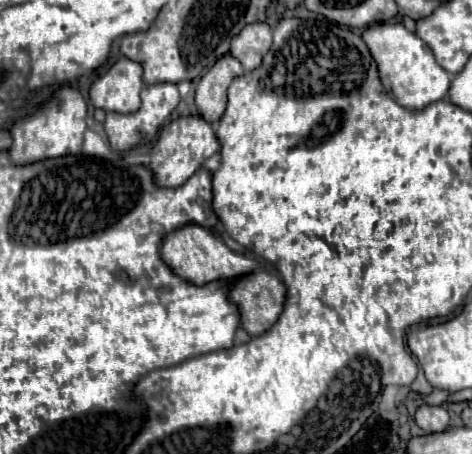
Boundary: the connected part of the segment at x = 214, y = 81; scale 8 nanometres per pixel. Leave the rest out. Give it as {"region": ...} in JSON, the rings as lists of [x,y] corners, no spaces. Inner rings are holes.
{"region":[[[232,55],[220,57],[196,87],[196,107],[202,119],[218,123],[226,109],[226,89],[234,77],[244,73],[240,61]]]}

